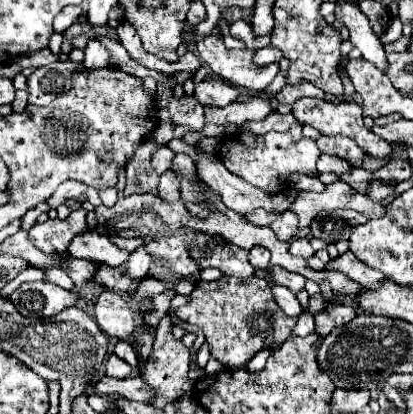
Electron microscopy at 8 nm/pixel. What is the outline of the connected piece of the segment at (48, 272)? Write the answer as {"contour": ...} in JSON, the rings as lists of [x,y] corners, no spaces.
{"contour":[[[45,267],[43,273],[45,273],[45,281],[47,281],[47,283],[55,283],[55,285],[59,285],[61,289],[67,289],[67,291],[73,289],[71,279],[67,277],[67,273],[63,273],[63,269],[57,269],[57,267]]]}

